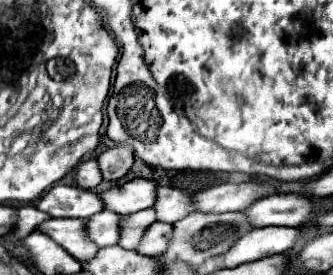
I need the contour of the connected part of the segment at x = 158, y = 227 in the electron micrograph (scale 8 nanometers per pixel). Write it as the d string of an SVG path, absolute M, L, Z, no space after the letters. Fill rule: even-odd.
M156 222L146 230L142 244L136 250L140 254L148 254L148 256L164 254L164 250L168 250L168 238L172 238L172 224Z

